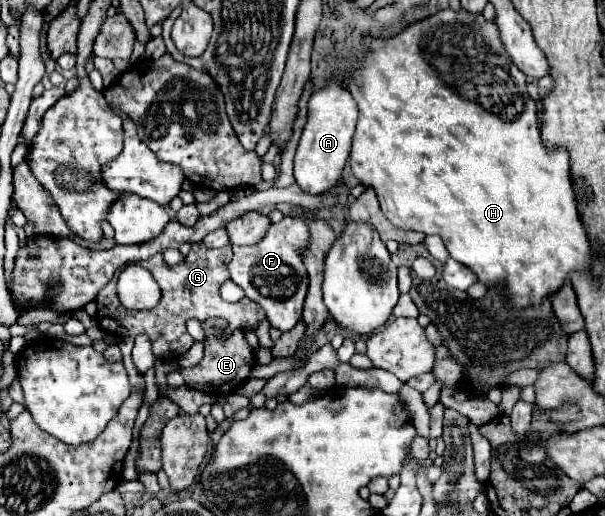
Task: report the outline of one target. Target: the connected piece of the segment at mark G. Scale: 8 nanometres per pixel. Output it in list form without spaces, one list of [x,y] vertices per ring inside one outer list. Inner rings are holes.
[[[195,244],[191,248],[189,256],[173,268],[167,268],[161,254],[155,254],[149,260],[139,262],[157,280],[157,284],[161,288],[161,302],[153,310],[125,310],[117,298],[117,290],[115,290],[117,282],[109,282],[107,288],[103,288],[103,292],[99,292],[99,296],[95,300],[97,310],[99,310],[97,312],[99,324],[103,326],[105,332],[115,334],[117,338],[123,338],[123,336],[135,338],[137,334],[147,334],[151,338],[155,358],[171,358],[171,356],[181,358],[193,346],[195,340],[189,336],[189,332],[185,328],[187,320],[191,320],[191,318],[197,318],[199,322],[205,322],[207,318],[225,318],[229,328],[233,328],[233,330],[255,332],[255,324],[259,324],[259,320],[265,320],[263,308],[259,308],[259,304],[255,304],[253,300],[247,300],[247,298],[241,298],[237,304],[229,304],[219,294],[221,284],[225,280],[229,280],[227,266],[231,262],[231,256],[233,256],[231,246],[213,250],[202,244]]]

